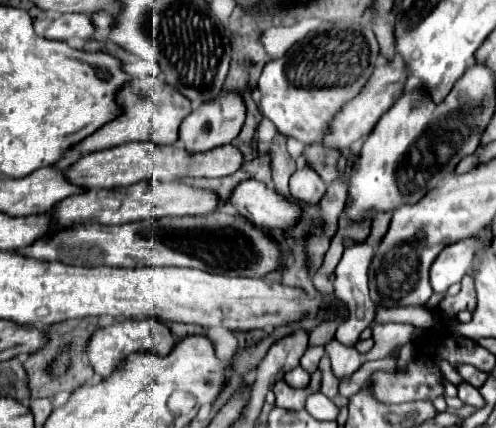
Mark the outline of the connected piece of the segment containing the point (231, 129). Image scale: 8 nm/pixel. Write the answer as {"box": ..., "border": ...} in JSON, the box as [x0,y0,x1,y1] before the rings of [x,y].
{"box":[178,94,244,154],"border":[[[224,94],[218,102],[206,102],[206,104],[208,106],[198,106],[190,116],[186,116],[180,126],[178,146],[190,154],[200,154],[216,146],[230,144],[238,136],[244,122],[244,106],[236,94]]]}

